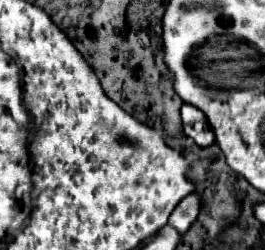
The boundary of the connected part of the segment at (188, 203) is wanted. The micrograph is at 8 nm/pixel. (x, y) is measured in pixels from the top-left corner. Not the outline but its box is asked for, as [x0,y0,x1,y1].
[168,194,202,234]

